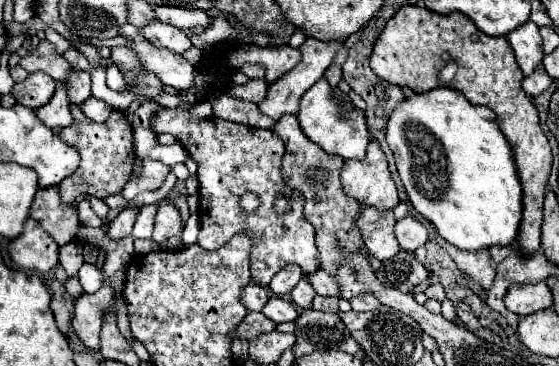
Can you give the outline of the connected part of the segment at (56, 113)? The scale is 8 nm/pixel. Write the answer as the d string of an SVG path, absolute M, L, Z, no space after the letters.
M60 84L48 104L36 110L36 116L50 128L60 130L72 124L72 112L70 112L70 100L66 96L66 84Z

